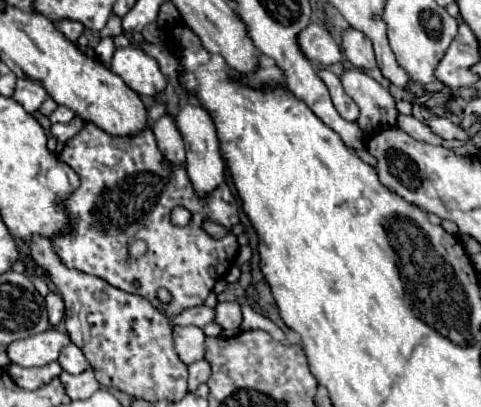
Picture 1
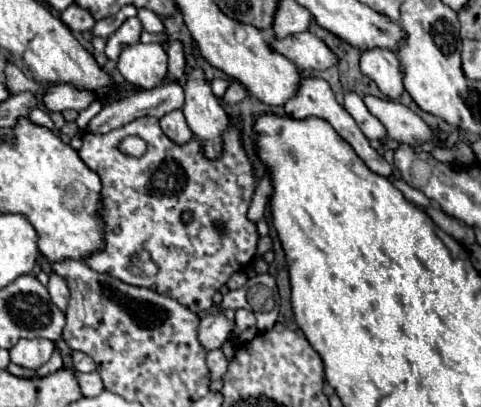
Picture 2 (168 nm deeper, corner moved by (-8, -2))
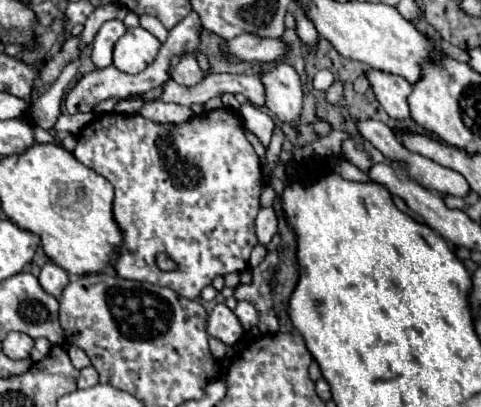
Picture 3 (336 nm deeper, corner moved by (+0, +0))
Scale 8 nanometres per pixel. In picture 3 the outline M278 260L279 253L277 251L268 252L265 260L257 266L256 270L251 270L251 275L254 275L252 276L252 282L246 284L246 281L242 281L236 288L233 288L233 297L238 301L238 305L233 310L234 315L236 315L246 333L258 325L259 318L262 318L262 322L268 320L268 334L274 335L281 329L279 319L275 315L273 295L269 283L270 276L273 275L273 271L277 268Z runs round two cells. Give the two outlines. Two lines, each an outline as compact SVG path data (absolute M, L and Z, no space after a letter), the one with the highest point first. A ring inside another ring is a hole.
M277 251L268 252L265 260L257 266L256 270L251 270L252 282L242 281L236 288L233 288L233 297L237 301L247 301L255 305L262 318L262 322L268 320L268 334L274 335L280 331L279 319L275 315L273 307L273 295L271 293L270 276L277 268L279 253Z
M238 301L238 305L233 311L246 333L258 325L259 314L255 305L252 303L247 301Z

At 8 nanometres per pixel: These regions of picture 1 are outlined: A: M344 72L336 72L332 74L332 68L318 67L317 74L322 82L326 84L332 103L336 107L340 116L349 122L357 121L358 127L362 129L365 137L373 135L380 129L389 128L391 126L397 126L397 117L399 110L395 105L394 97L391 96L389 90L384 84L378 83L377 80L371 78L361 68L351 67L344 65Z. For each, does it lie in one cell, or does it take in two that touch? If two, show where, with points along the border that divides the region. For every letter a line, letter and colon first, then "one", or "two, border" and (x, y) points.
A: two, border (339, 74), (338, 77), (343, 90), (359, 110), (357, 120)

